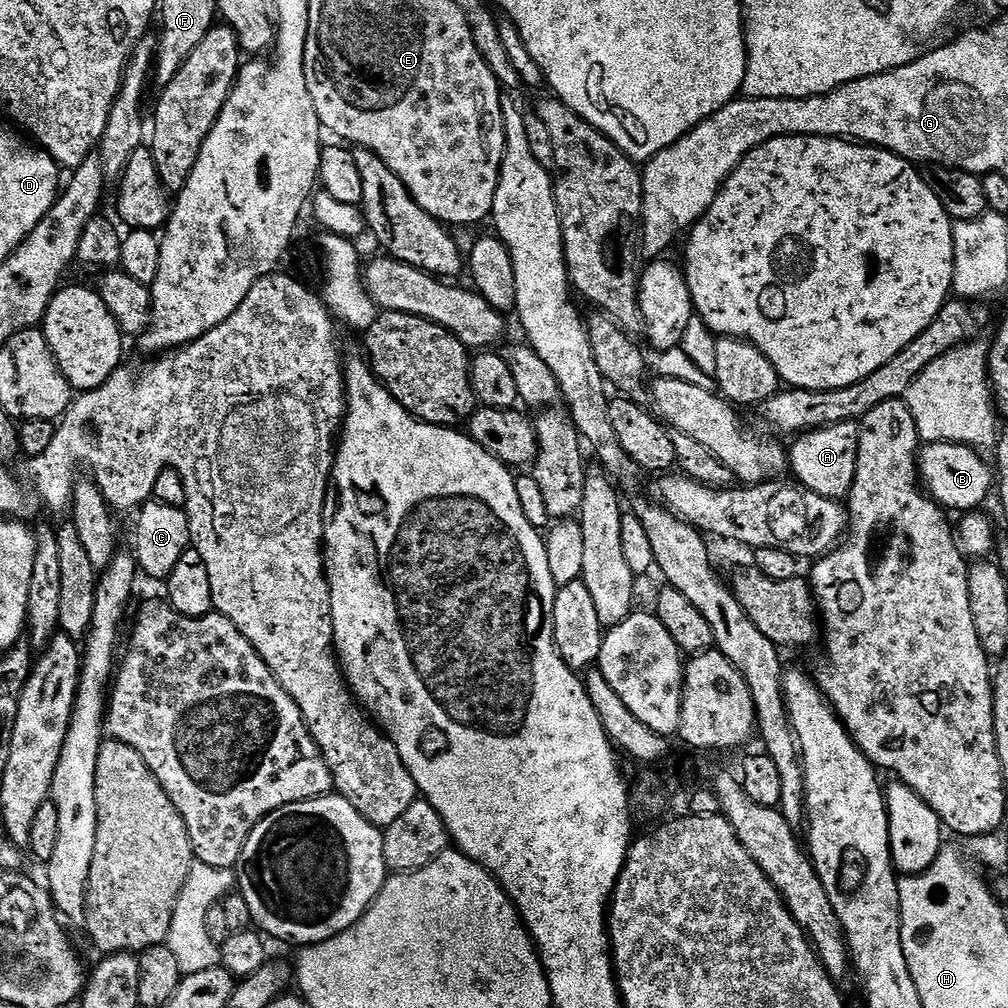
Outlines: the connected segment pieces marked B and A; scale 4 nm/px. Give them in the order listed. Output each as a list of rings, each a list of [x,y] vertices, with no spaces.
[[[925,443],[918,453],[918,471],[924,491],[945,510],[959,514],[977,511],[980,503],[994,492],[993,465],[980,456],[983,455],[977,449],[964,444]]]
[[[828,424],[825,428],[814,428],[797,435],[790,444],[790,472],[804,488],[812,491],[813,497],[843,501],[852,488],[858,466],[858,442],[860,424]]]

